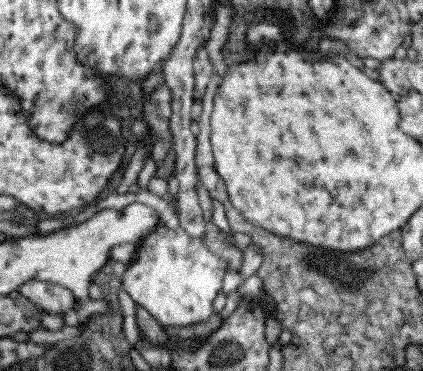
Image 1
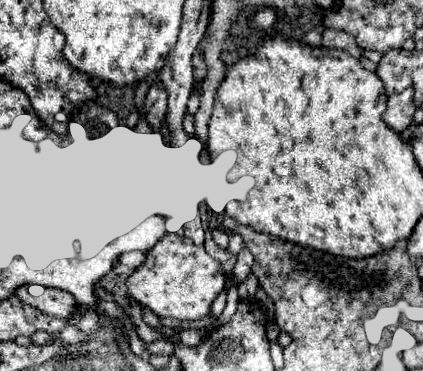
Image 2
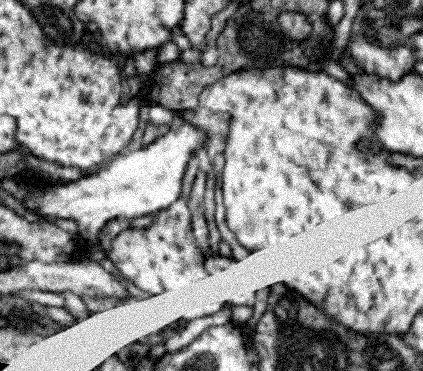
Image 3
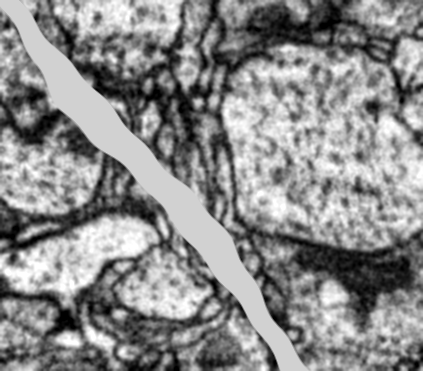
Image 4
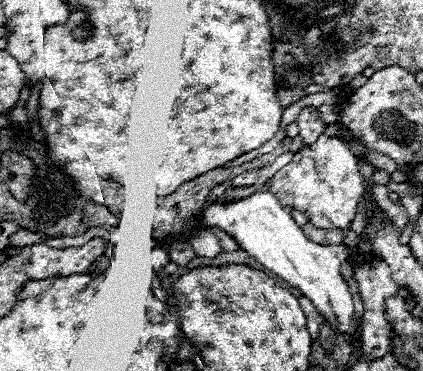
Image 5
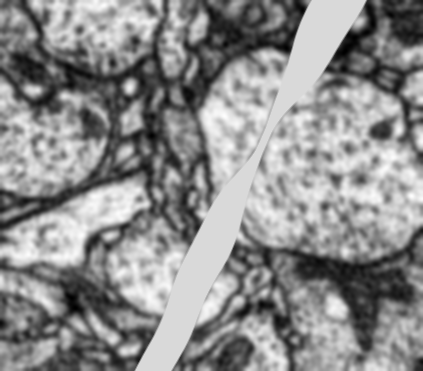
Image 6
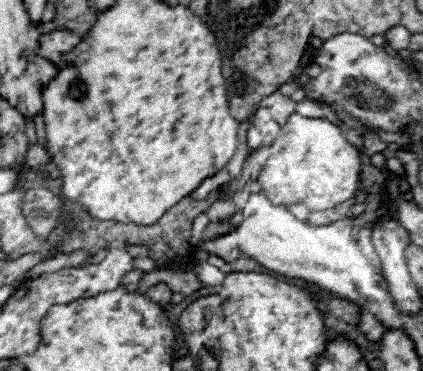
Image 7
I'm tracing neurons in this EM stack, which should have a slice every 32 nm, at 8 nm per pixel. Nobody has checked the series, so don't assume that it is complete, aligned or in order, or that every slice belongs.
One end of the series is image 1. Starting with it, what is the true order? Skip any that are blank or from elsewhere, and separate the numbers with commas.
1, 2, 4, 6, 7, 5, 3

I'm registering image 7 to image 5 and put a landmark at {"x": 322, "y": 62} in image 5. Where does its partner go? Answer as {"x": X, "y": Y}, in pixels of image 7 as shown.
{"x": 267, "y": 62}

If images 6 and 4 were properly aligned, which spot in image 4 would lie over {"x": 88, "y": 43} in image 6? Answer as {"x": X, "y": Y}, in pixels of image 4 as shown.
{"x": 112, "y": 53}

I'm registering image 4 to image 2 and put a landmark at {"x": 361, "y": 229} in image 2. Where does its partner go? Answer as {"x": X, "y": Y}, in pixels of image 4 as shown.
{"x": 375, "y": 222}

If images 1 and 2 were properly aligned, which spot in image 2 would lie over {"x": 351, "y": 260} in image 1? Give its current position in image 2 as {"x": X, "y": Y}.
{"x": 353, "y": 265}

